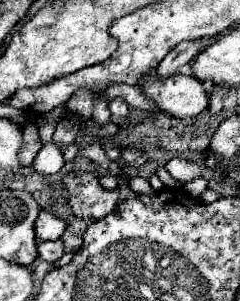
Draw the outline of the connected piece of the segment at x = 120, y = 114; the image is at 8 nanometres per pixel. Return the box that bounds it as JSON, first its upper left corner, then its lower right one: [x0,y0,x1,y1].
[110,98,130,124]

